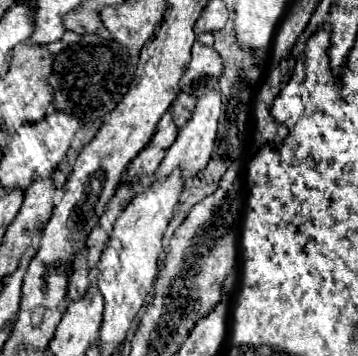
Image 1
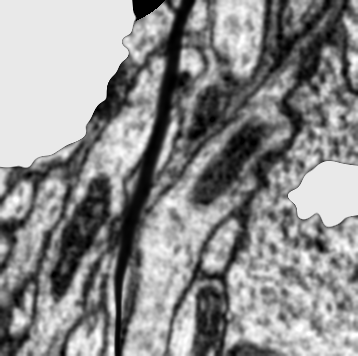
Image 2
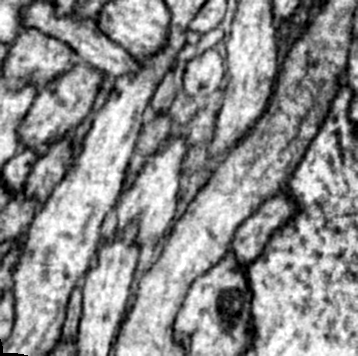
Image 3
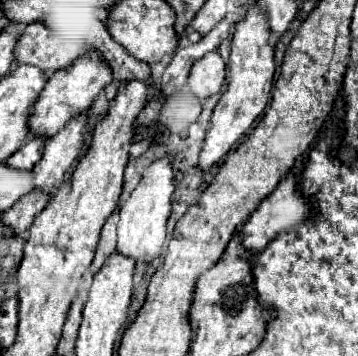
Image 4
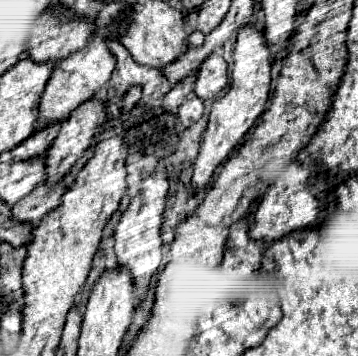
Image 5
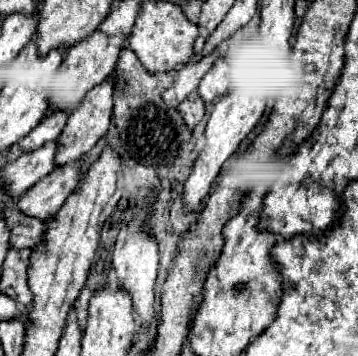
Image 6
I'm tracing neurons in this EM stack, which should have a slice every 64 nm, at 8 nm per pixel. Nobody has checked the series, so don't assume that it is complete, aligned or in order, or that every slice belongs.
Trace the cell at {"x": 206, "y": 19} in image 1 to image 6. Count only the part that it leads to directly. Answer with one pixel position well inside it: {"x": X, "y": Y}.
{"x": 214, "y": 11}

